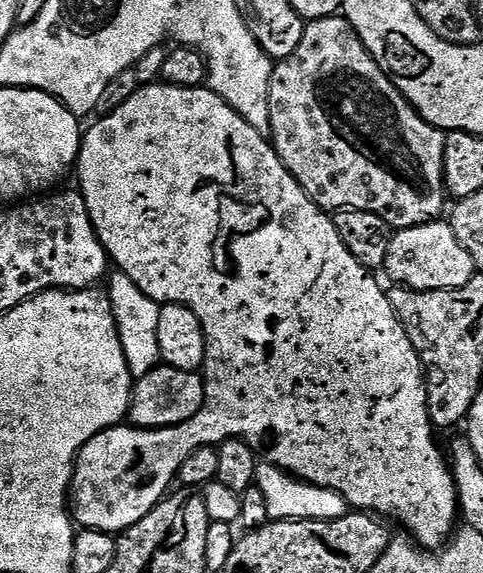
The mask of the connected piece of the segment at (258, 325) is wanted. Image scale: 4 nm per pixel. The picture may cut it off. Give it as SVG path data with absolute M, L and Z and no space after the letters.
M163 83L146 85L130 95L130 99L122 103L122 107L101 116L99 120L89 133L87 130L83 134L78 158L78 191L84 196L98 239L108 252L111 264L119 272L134 279L134 283L138 283L140 290L150 295L150 299L185 305L196 312L206 335L208 358L205 359L202 370L206 382L204 405L189 421L172 425L169 429L141 429L131 423L121 423L113 429L94 435L90 443L82 446L76 456L76 468L72 470L70 490L70 497L74 502L75 524L113 535L123 533L164 500L173 488L172 481L174 485L177 480L182 463L190 455L194 455L196 449L207 445L219 447L229 439L243 439L261 458L275 463L293 477L340 493L353 510L371 511L376 515L389 513L390 516L397 517L423 548L436 551L447 545L457 532L456 516L461 516L462 508L453 470L449 462L448 465L444 462L443 451L436 446L437 434L428 414L426 366L420 358L420 352L394 311L385 286L380 286L372 278L375 276L370 270L362 267L362 263L358 263L358 259L354 259L354 255L346 251L346 243L342 243L338 235L335 220L325 210L317 207L312 202L312 196L298 184L294 175L290 175L290 171L280 162L280 156L272 148L269 138L250 127L250 123L246 123L246 119L242 119L238 111L234 111L207 87L187 89Z

